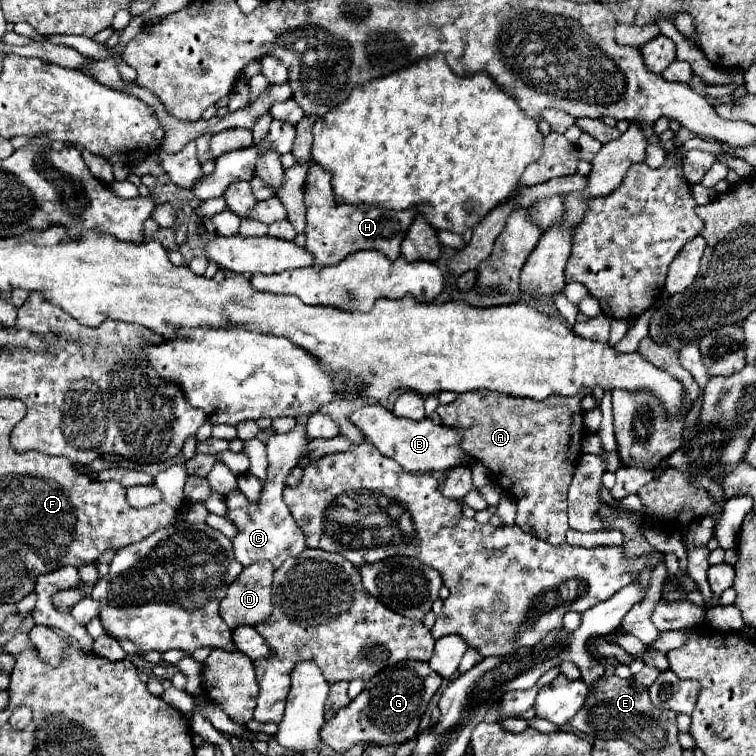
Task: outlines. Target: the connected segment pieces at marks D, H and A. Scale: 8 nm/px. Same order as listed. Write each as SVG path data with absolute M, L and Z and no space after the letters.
M267 561L253 563L227 589L227 597L221 601L219 615L235 629L237 625L257 625L273 611L271 605L271 581L273 565Z
M311 165L305 181L305 205L307 205L307 249L315 255L313 267L335 265L343 261L347 255L363 249L375 249L383 253L387 259L395 261L399 257L401 241L407 233L407 227L417 217L413 209L405 211L385 211L371 205L339 205L333 199L331 189L331 173L321 169L319 165Z
M471 391L459 393L453 403L437 407L443 425L461 431L461 447L489 467L503 491L517 497L515 523L551 545L566 542L567 489L573 479L575 461L581 455L581 439L585 433L585 409L581 401L587 395L577 393L575 397L531 401L495 391Z

